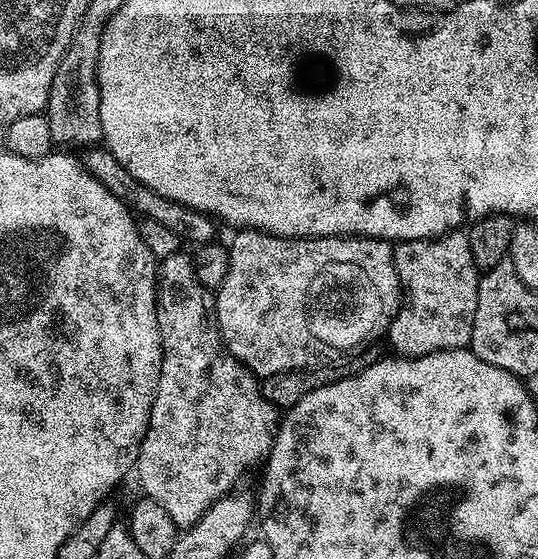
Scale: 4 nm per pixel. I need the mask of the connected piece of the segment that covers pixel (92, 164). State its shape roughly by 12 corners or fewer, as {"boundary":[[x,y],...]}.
{"boundary":[[89,148],[85,169],[141,218],[194,244],[218,223],[135,180],[110,150]]}

